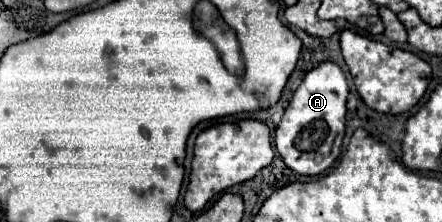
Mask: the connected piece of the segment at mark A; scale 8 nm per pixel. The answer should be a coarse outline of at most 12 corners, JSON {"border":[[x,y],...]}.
{"border":[[335,62],[303,76],[275,148],[303,176],[341,154],[349,84]]}

